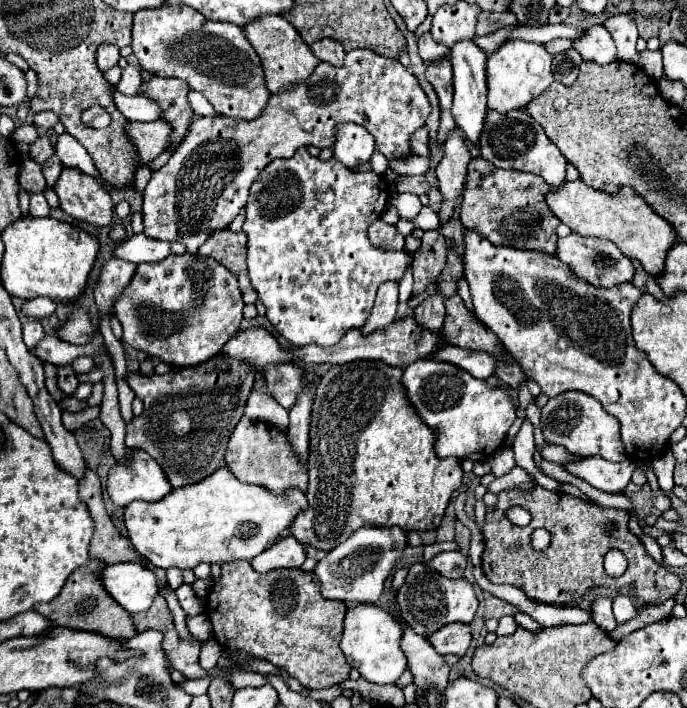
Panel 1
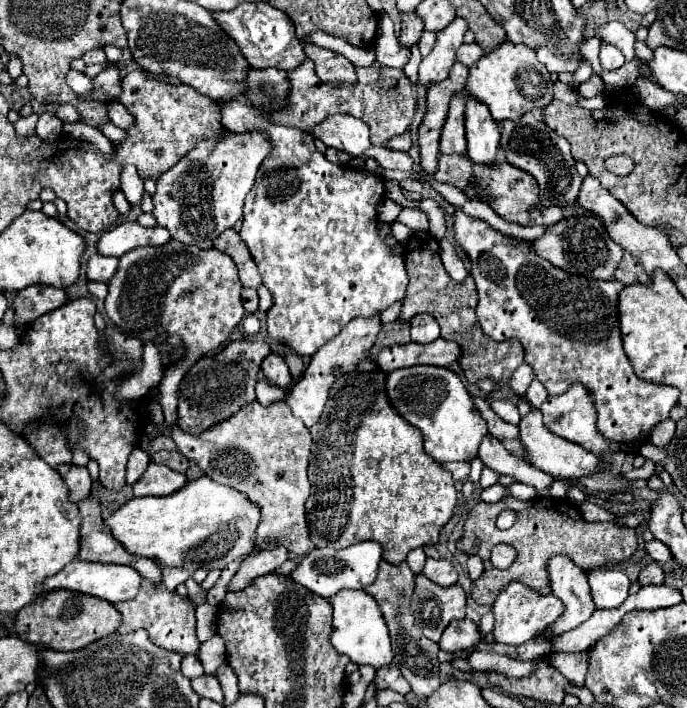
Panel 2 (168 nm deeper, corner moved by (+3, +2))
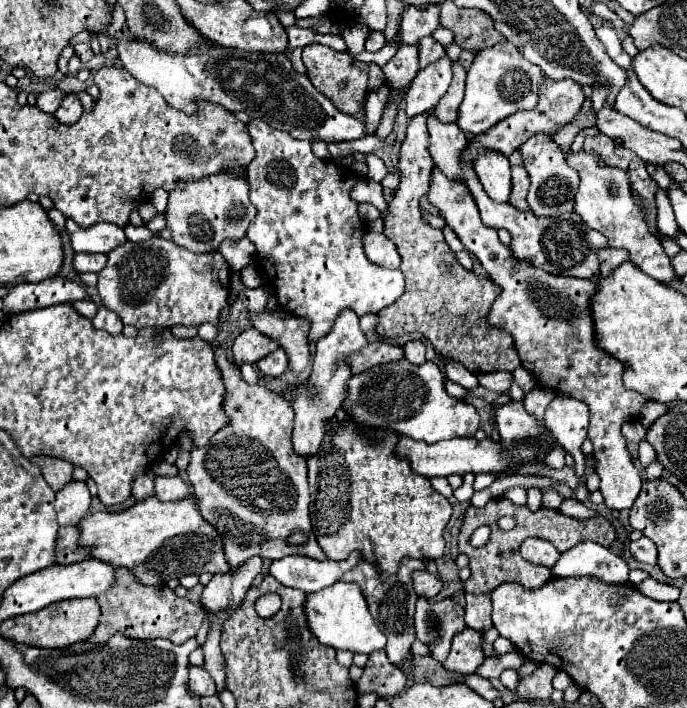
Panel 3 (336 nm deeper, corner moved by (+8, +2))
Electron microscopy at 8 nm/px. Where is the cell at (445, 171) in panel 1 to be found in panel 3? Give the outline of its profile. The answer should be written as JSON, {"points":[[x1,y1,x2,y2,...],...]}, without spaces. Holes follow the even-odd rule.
{"points":[[460,61,452,63,452,71,454,71,454,79,452,85,448,87,446,95,438,101,434,113,438,115,440,121,444,123,454,123,458,117,458,107,462,103,464,97,464,79,466,79,466,69,460,65]]}

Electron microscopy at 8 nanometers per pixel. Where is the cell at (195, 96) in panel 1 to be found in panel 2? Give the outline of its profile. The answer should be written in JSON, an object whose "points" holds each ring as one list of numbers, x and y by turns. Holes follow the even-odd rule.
{"points":[[241,101,217,105,221,107,221,123,225,127,233,131,263,129,273,141,273,149,261,163,255,185,245,199,243,227,239,233,251,251,263,285,273,297,273,305,267,311,269,337,291,347,299,355,313,355,351,319,369,317,403,299,407,289,405,257,401,253,393,253,377,235,377,205,385,195,383,179,347,165,329,163,315,149,311,133,265,123]]}

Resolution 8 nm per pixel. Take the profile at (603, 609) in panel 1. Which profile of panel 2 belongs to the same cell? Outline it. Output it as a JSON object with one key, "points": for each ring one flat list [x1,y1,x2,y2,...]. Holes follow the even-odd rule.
{"points":[[557,555,549,561,549,579,553,593,563,601,565,611,553,627,541,631,543,639,553,639,557,635,563,635,565,631,571,631,573,627,587,621,593,611,593,595,589,591,589,579,587,573,579,567,573,567,573,561,565,555]]}

